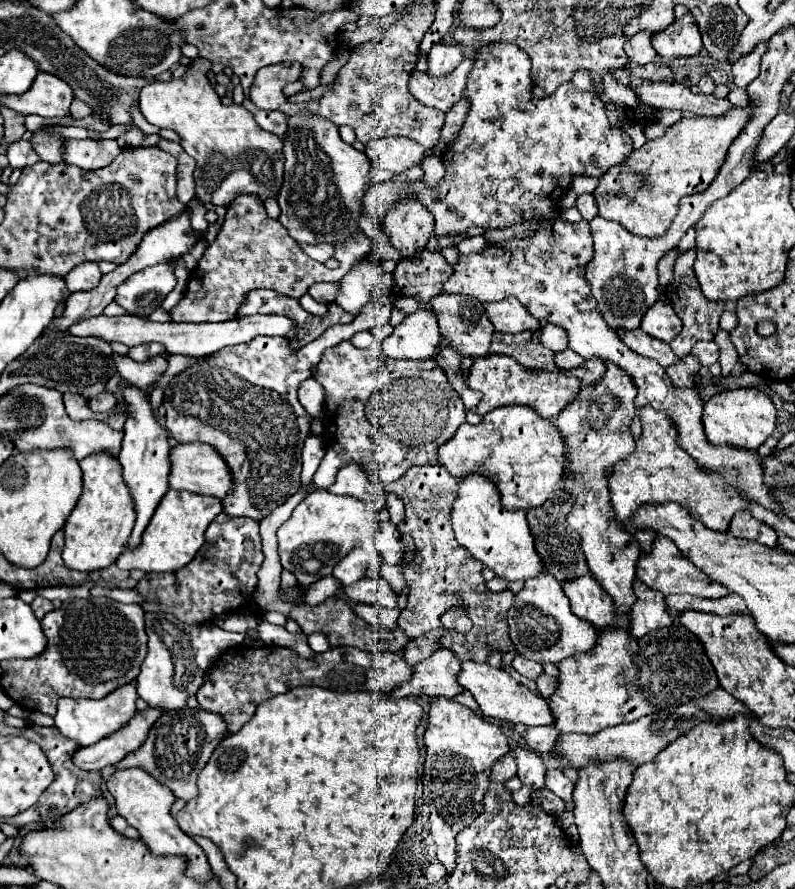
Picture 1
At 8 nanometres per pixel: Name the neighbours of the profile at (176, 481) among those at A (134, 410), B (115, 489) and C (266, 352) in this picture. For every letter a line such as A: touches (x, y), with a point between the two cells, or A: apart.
A: touches (170, 468)
B: apart
C: touches (221, 457)

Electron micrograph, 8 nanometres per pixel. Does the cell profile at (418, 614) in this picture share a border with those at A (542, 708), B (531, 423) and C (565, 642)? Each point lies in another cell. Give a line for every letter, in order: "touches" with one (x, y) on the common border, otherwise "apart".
A: touches (474, 661)
B: touches (448, 471)
C: touches (508, 625)

